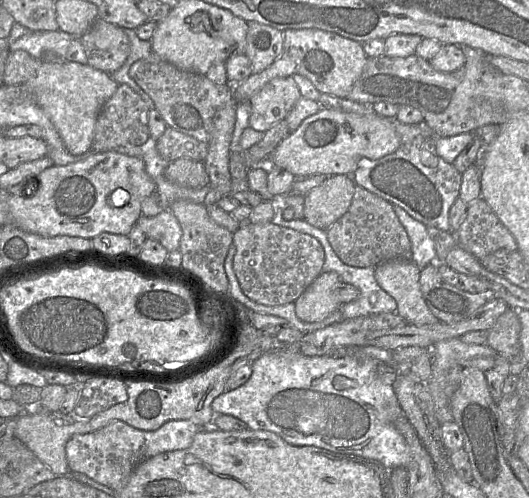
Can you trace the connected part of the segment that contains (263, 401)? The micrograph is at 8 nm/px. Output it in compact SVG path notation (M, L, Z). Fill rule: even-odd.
M270 351L253 362L252 375L244 385L222 393L213 400L211 408L215 415L233 416L243 421L249 430L275 433L293 446L316 446L332 452L355 455L379 464L385 471L406 468L412 461L410 446L393 424L396 418L405 414L393 385L385 384L378 378L379 363L373 357L308 357L296 352ZM338 375L355 381L357 386L336 389L333 379Z

